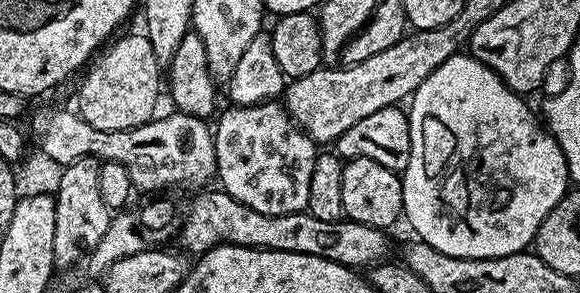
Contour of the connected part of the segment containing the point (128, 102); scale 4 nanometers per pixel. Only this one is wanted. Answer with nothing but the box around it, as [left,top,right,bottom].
[76,31,164,131]

